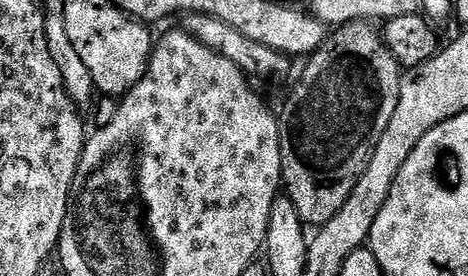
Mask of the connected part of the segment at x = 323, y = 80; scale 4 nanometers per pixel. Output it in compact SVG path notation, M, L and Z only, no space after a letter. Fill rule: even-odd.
M350 21L347 25L339 25L327 36L326 41L316 52L309 54L305 62L306 70L302 73L302 78L298 81L298 86L294 89L294 94L286 101L286 110L280 113L280 155L282 156L282 183L285 196L290 197L295 204L296 211L300 211L300 219L308 227L321 227L348 203L348 195L352 195L352 187L364 175L368 163L372 159L372 151L376 151L376 143L380 143L380 135L388 127L388 122L392 119L392 114L396 111L396 103L400 99L400 83L402 82L403 70L400 68L397 59L392 55L392 51L387 47L383 34L373 29L373 24L365 21Z

